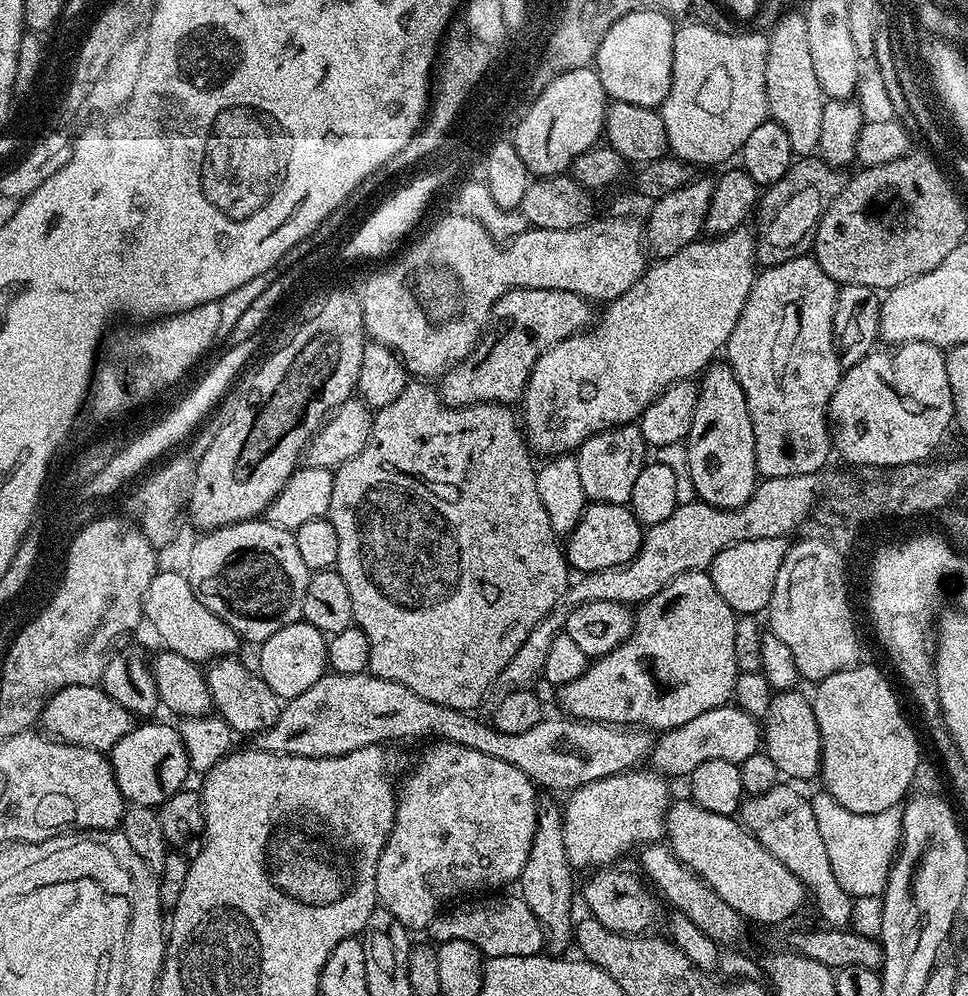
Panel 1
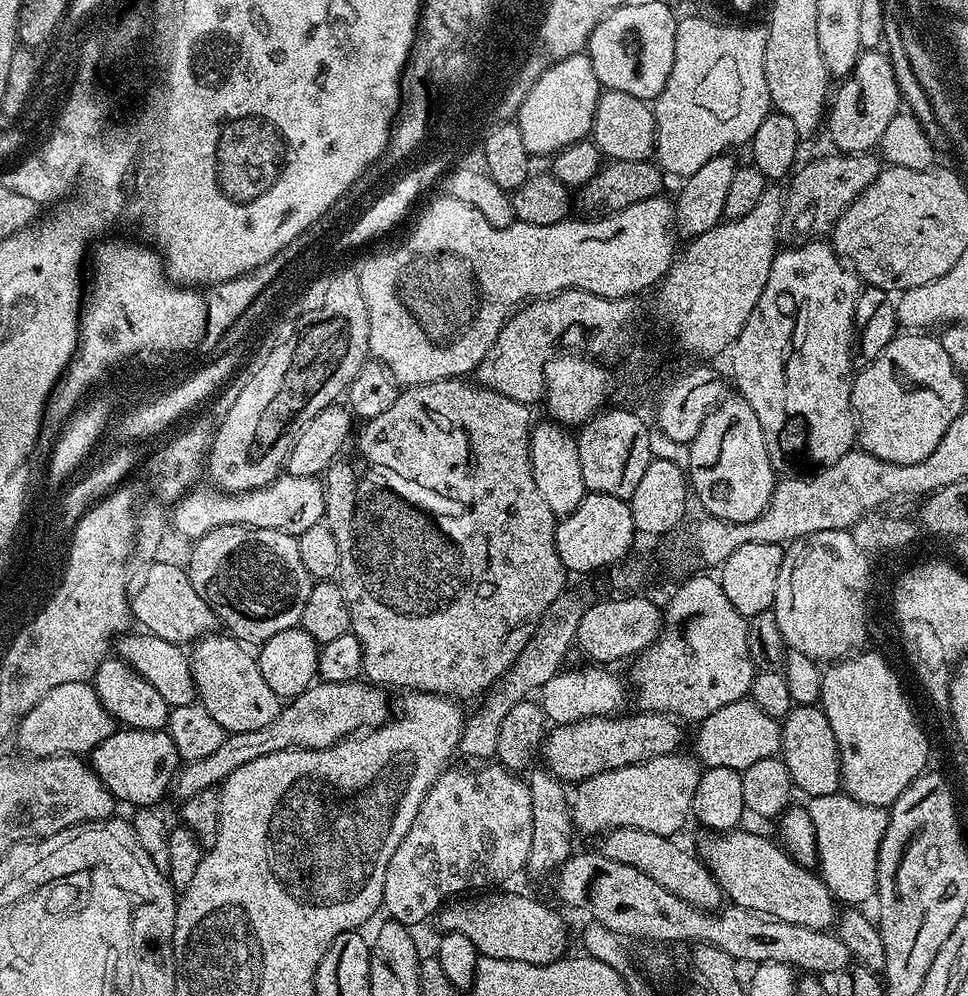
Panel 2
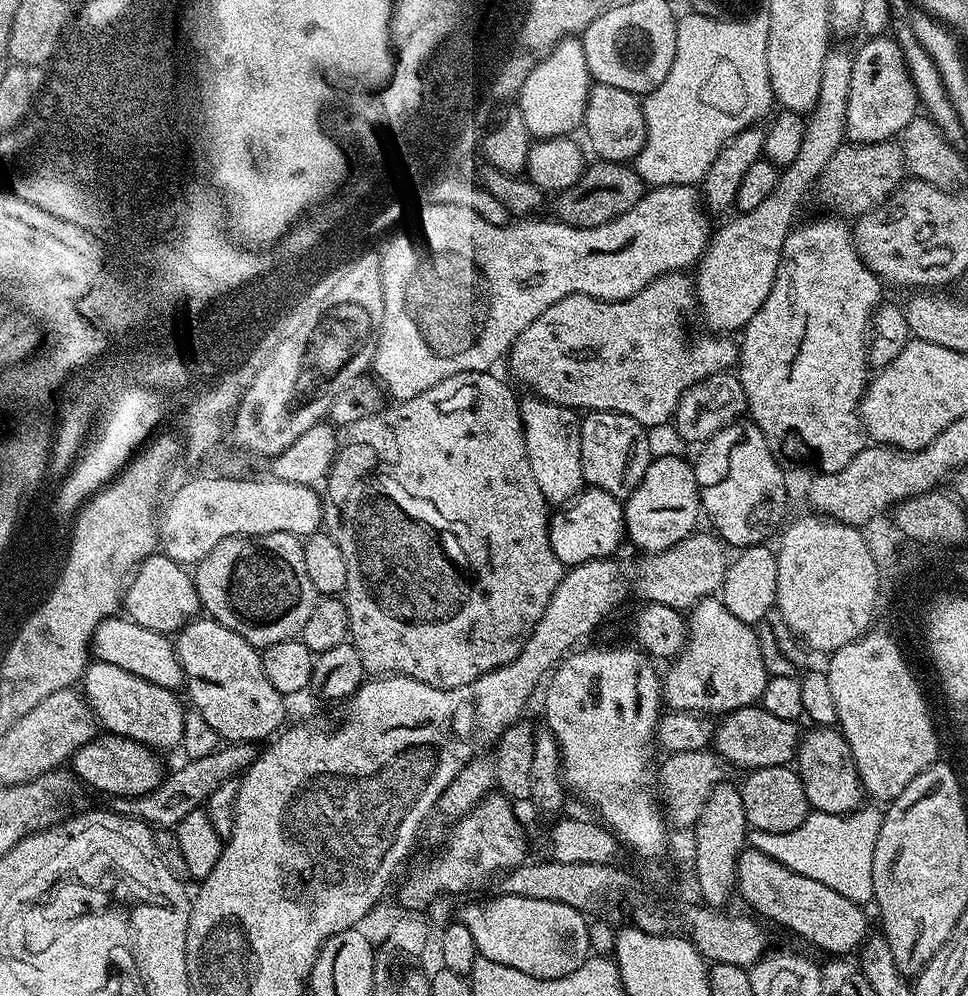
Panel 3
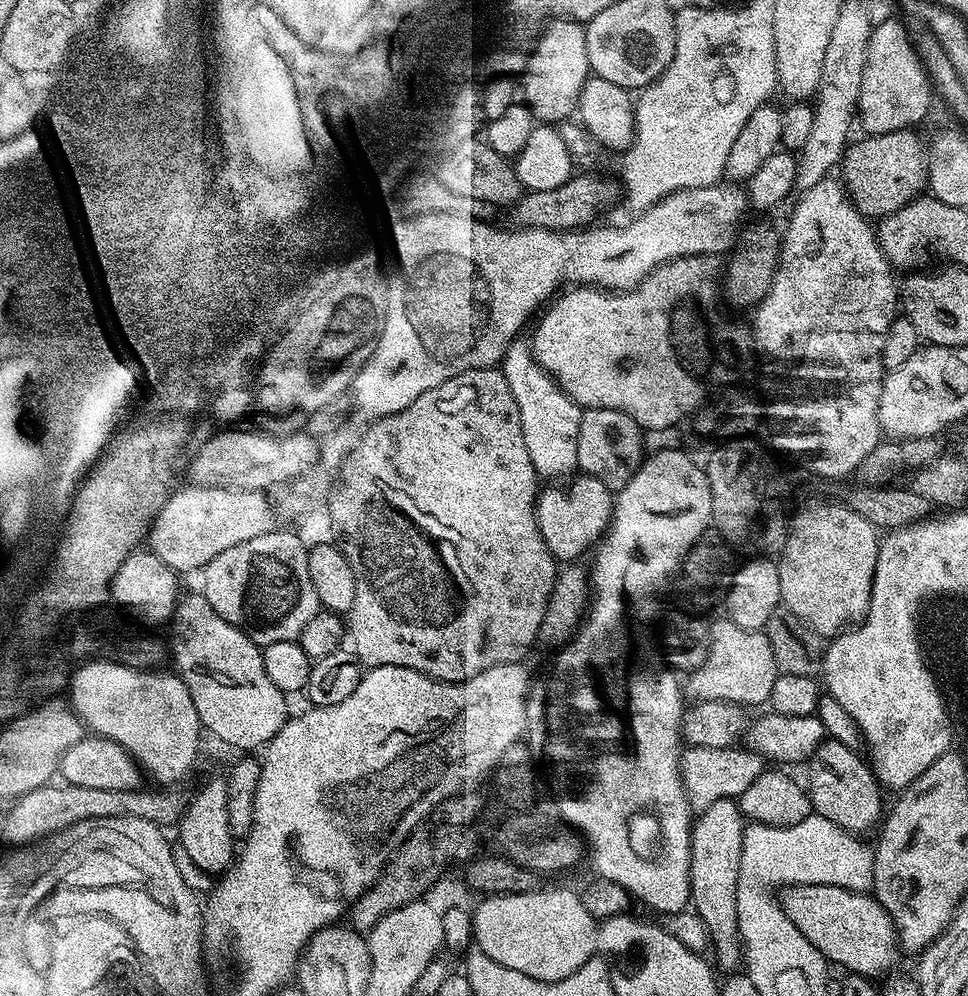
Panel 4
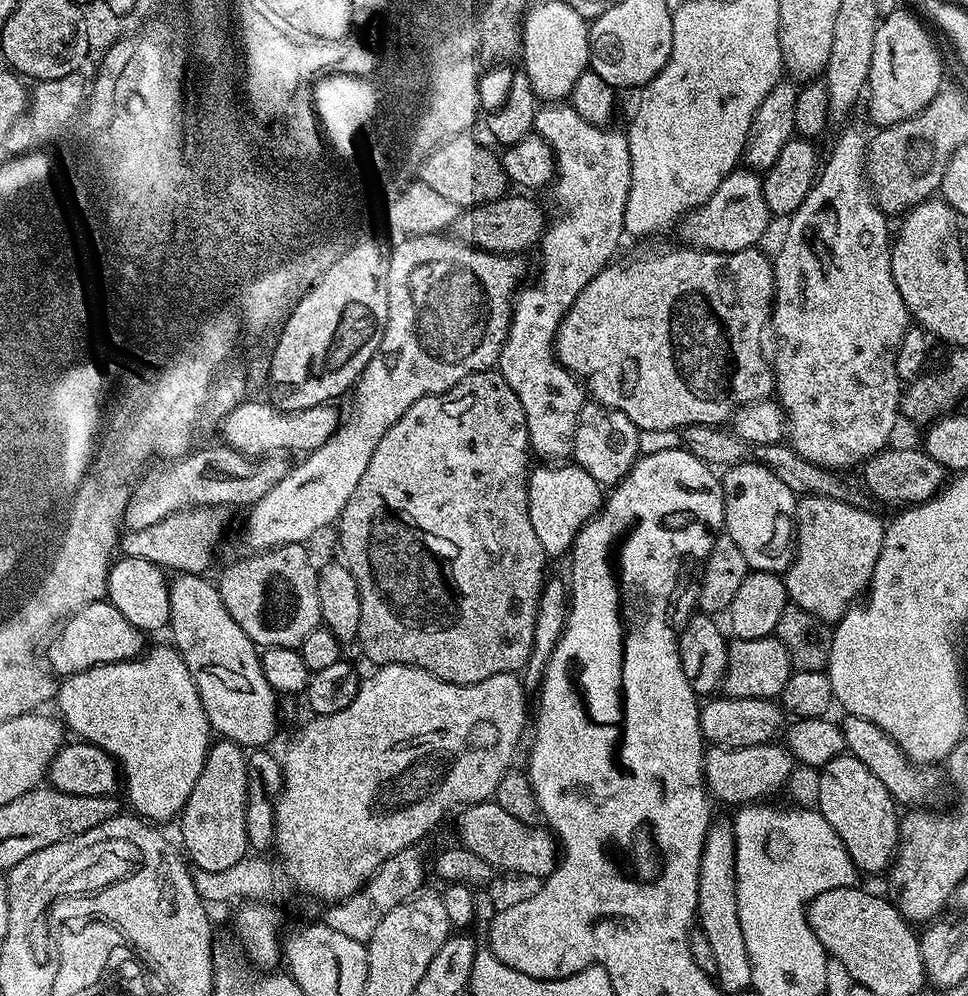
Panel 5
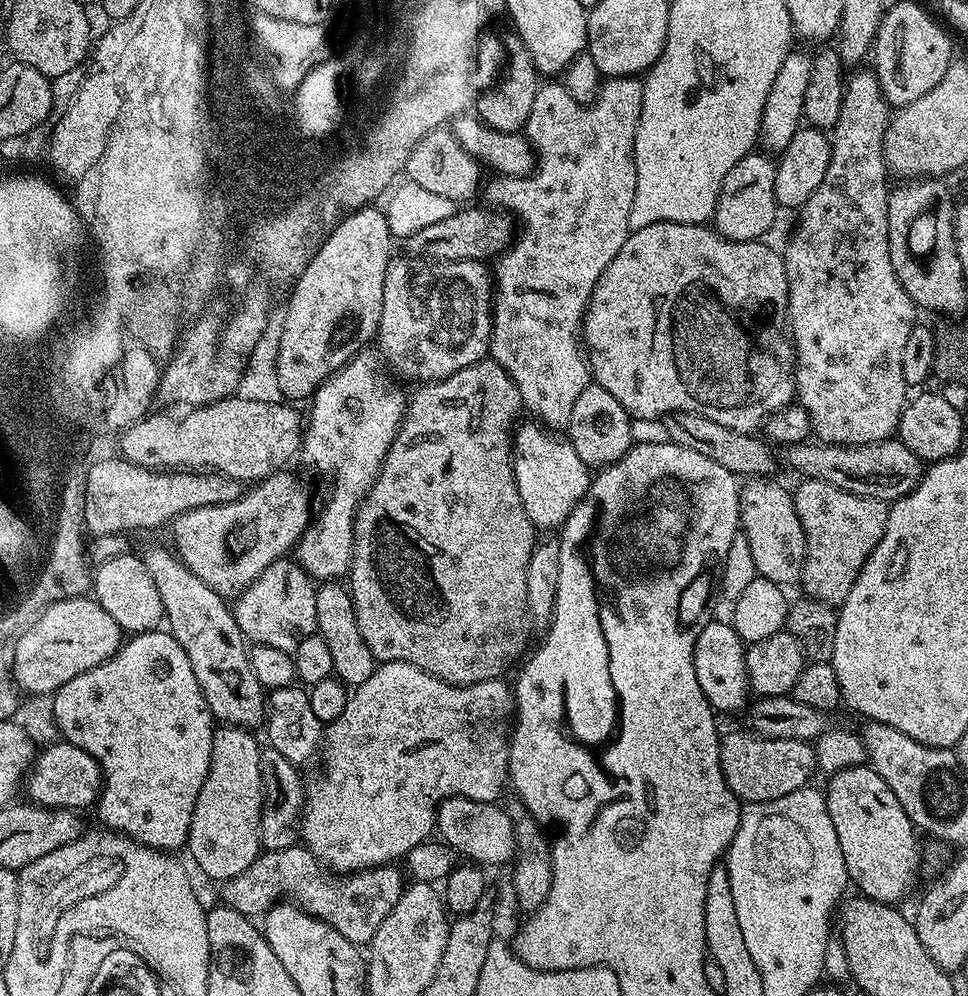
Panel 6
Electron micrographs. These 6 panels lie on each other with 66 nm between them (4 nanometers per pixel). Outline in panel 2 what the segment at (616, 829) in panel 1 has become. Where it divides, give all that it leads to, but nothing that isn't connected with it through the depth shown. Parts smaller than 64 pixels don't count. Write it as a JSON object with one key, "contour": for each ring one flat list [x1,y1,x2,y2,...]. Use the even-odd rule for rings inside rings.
{"contour":[[680,755,650,758,641,764,600,772,581,781,570,802,573,827,584,834,637,828,650,834,675,837,676,831,693,815,692,803,702,773,701,765,691,755]]}

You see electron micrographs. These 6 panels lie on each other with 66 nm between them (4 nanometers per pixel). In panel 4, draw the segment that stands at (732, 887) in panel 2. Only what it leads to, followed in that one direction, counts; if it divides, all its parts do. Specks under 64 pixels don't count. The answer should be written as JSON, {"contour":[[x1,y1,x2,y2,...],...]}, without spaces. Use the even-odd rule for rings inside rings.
{"contour":[[794,884,779,893,781,907,790,922,815,946,829,965,841,964,848,974,869,978,883,977,902,956,896,927,875,896,852,892,842,886,825,884]]}

